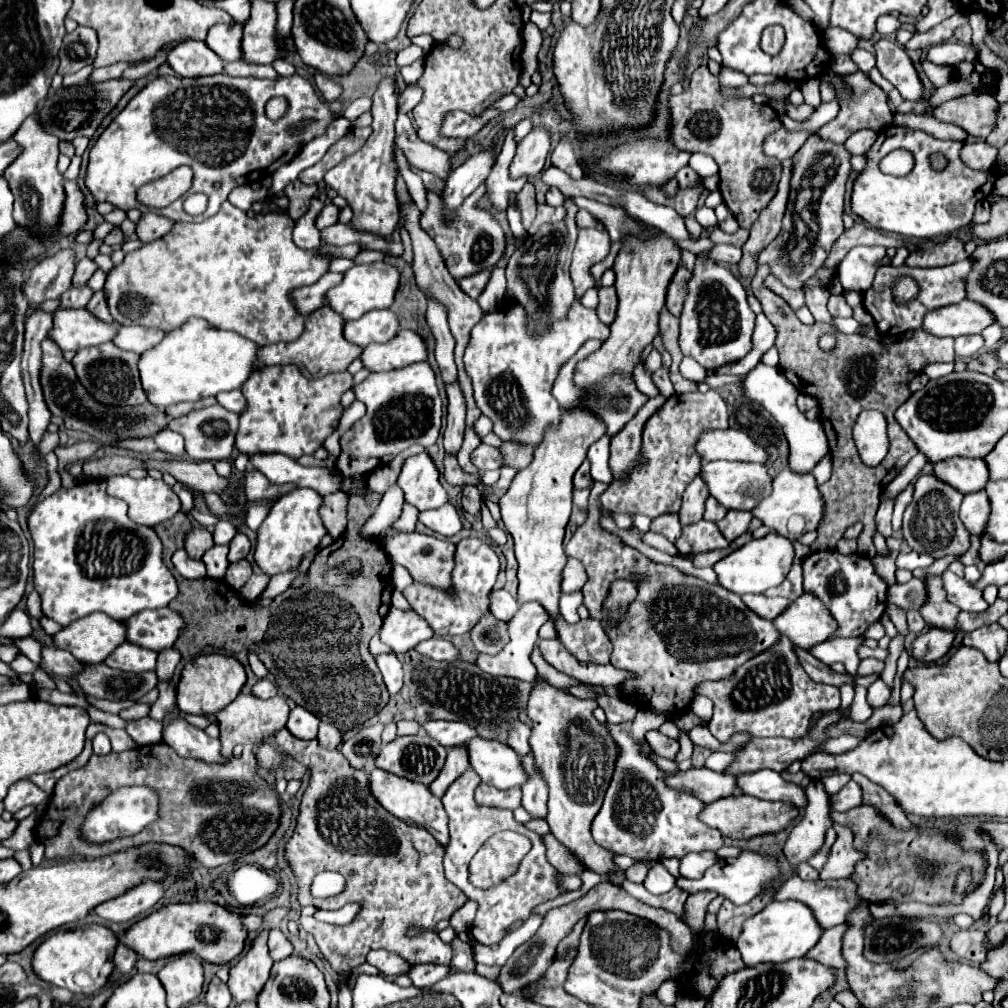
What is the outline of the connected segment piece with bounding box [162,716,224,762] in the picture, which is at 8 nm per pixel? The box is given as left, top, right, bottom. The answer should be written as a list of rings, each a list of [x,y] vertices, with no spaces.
[[[176,716],[174,720],[170,720],[170,724],[162,732],[162,738],[168,746],[172,746],[178,752],[178,756],[200,758],[208,762],[224,760],[220,756],[220,742],[210,738],[204,730],[188,724],[182,716]]]

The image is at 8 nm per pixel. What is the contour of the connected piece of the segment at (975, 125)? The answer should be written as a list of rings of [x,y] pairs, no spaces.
[[[976,90],[968,96],[940,104],[938,108],[934,108],[932,116],[942,122],[956,124],[968,134],[986,138],[990,128],[996,124],[996,110],[998,110],[996,104],[998,102],[992,92]]]

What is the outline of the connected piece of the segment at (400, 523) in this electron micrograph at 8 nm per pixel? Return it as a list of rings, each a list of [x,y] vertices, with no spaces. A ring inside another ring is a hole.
[[[404,502],[402,514],[400,514],[400,518],[392,524],[392,528],[396,528],[398,532],[410,532],[410,530],[414,530],[416,522],[418,522],[418,512],[414,512],[414,508]]]

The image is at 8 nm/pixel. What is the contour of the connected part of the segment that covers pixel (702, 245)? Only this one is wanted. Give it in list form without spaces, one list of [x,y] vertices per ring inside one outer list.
[[[702,237],[697,241],[684,240],[677,242],[677,244],[679,244],[679,247],[682,248],[682,250],[690,250],[696,255],[705,250],[709,250],[715,245],[709,238]]]

